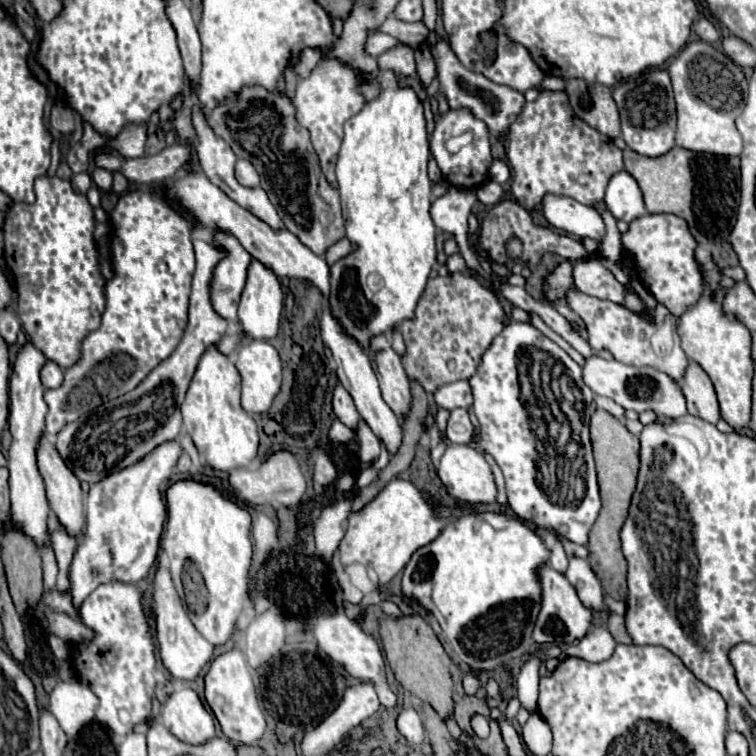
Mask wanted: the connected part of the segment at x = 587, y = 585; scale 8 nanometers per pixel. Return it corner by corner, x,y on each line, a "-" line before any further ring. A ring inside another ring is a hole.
579,557
569,559
569,569
565,573
567,581
575,587
581,603
591,609
591,611
601,611
605,609
605,595
599,579
591,571
589,563

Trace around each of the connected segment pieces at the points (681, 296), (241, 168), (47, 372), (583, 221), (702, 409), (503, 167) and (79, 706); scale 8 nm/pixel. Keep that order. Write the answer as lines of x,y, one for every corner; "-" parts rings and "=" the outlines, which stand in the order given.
651,213
629,223
629,229
621,233
623,257
637,269
639,281
655,299
665,305
671,315
679,317
689,311
705,291
703,269
695,259
697,241
691,235
687,221
679,215
=
239,159
235,165
235,179
241,185
247,185
249,188
259,186
259,175
255,171
255,167
251,167
251,163
247,163
245,159
=
47,361
43,365
43,371
41,371
41,383
47,387
47,389
57,389
61,383
63,383
63,369
53,363
53,361
=
549,193
541,199
541,211
553,227
563,229
565,233
573,233
579,239
589,237
597,241
605,235
605,223
599,211
571,197
=
689,361
687,369
685,369
681,391
687,399
689,415
701,417
713,425
721,419
715,387
713,387
709,375
695,361
=
493,159
493,163
489,165
489,177
493,181
497,181
497,183
505,183
511,177
511,169
509,169
509,165
505,161
=
61,683
49,695
49,711
59,721
61,729
73,739
79,729
95,719
99,705
97,695
81,683

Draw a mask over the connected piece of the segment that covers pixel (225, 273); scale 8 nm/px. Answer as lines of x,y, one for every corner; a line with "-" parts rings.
221,229
213,231
211,245
227,253
213,269
213,277
209,283
211,305
225,321
237,321
237,305
245,287
251,255
231,233

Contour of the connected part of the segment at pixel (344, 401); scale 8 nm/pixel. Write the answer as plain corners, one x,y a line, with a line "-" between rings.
341,383
333,391
333,413
343,425
347,425
349,429
357,429
359,413
355,411
355,405
351,403
351,395
347,395

